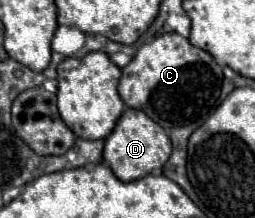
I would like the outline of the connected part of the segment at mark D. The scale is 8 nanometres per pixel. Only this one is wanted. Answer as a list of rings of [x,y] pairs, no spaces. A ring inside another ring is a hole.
[[[125,109],[113,133],[105,139],[103,149],[105,163],[109,163],[111,171],[121,181],[135,181],[153,173],[153,169],[161,169],[167,163],[169,155],[171,155],[171,139],[165,133],[165,129],[137,109]]]

